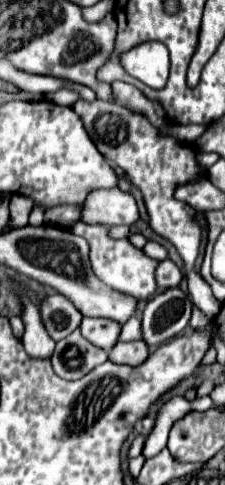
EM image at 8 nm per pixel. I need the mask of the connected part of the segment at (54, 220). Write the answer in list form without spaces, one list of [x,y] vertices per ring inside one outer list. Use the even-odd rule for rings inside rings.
[[[61,204],[51,208],[45,216],[47,226],[59,226],[59,228],[69,228],[71,224],[77,224],[81,220],[81,204],[71,206],[71,204]]]

